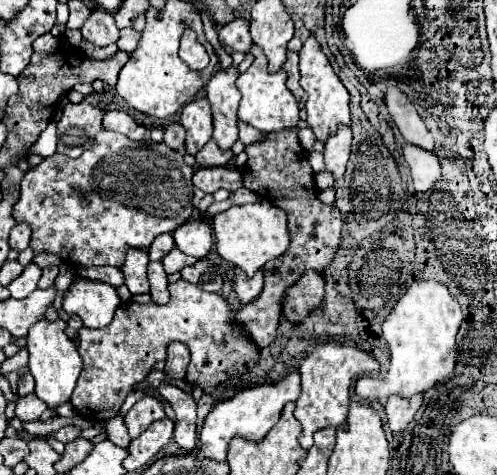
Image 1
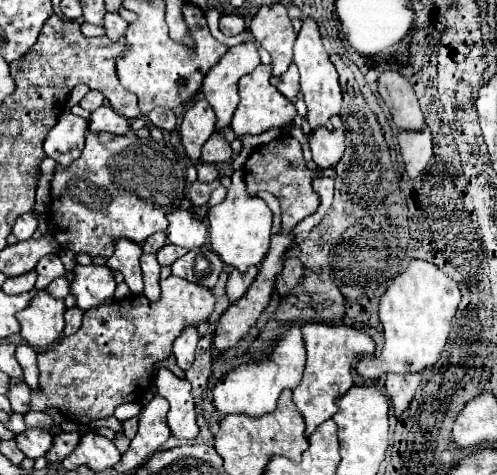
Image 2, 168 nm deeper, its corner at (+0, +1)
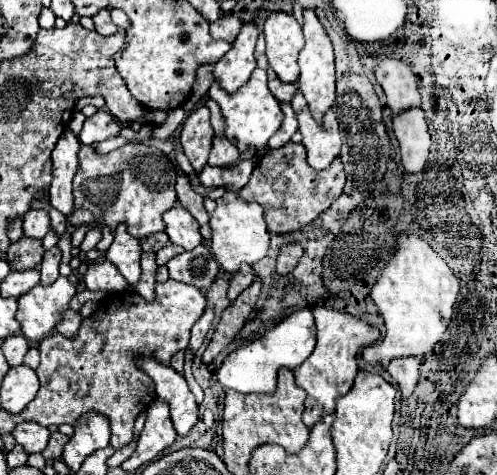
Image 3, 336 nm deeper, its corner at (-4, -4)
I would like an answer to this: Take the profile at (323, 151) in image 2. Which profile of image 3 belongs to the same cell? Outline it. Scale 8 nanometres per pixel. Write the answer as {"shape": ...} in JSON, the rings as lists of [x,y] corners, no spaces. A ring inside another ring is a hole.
{"shape":[[[308,109],[296,113],[298,119],[298,131],[302,133],[302,145],[306,147],[306,159],[308,165],[316,171],[326,169],[332,159],[340,153],[340,124],[333,110],[329,110],[322,123],[316,123]]]}

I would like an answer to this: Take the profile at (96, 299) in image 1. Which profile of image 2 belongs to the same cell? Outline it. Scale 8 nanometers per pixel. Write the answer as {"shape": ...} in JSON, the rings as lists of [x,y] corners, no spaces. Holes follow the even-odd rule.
{"shape":[[[76,266],[74,280],[70,282],[70,294],[76,298],[76,306],[84,312],[106,304],[114,298],[116,282],[108,266]]]}

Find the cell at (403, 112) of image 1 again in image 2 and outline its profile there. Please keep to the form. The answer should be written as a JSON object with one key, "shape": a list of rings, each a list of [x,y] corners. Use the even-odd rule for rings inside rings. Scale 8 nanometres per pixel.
{"shape":[[[382,72],[378,78],[378,92],[390,108],[392,120],[400,130],[424,130],[426,122],[420,112],[412,84],[398,72]]]}

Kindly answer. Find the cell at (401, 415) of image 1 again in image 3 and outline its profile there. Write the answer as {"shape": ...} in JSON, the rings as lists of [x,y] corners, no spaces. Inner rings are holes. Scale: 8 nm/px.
{"shape":[[[400,357],[400,359],[392,359],[386,367],[394,383],[400,387],[402,399],[408,399],[418,383],[418,365],[420,361],[416,357]]]}

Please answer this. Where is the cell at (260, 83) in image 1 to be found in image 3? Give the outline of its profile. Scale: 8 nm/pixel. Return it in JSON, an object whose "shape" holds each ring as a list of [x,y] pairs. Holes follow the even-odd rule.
{"shape":[[[254,69],[252,77],[246,81],[244,87],[240,87],[236,93],[226,93],[216,81],[212,83],[208,97],[212,97],[222,111],[222,119],[226,123],[226,137],[240,149],[262,149],[266,147],[268,139],[280,129],[282,123],[282,111],[280,111],[280,103],[272,97],[272,93],[268,91],[266,85],[266,71],[264,69]]]}

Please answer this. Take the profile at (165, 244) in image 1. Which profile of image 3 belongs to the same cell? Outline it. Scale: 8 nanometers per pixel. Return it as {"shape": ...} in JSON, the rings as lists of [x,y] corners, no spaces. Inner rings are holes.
{"shape":[[[160,231],[160,233],[152,233],[150,237],[146,237],[146,239],[140,241],[140,245],[142,245],[144,251],[154,251],[154,253],[160,251],[166,243],[168,243],[168,235],[166,235],[164,231]]]}

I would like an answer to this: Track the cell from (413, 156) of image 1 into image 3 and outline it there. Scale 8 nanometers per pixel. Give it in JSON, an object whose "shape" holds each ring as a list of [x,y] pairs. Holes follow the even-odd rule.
{"shape":[[[406,109],[394,115],[394,133],[400,143],[402,165],[408,173],[424,169],[430,149],[430,135],[422,109]]]}

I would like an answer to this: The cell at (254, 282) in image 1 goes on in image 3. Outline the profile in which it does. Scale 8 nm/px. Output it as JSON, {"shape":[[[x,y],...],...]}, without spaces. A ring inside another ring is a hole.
{"shape":[[[240,265],[240,271],[232,277],[230,281],[230,289],[228,289],[228,299],[234,301],[244,289],[248,289],[254,281],[254,271],[250,265]]]}

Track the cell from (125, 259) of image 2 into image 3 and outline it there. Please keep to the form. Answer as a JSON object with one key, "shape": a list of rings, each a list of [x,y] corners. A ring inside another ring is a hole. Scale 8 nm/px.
{"shape":[[[122,223],[112,231],[112,235],[114,241],[106,251],[106,259],[118,267],[118,271],[130,285],[134,285],[140,279],[140,241],[128,235],[126,225]]]}

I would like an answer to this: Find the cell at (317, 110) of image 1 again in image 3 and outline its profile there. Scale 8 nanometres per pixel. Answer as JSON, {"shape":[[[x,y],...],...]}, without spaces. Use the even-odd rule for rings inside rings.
{"shape":[[[304,9],[304,37],[306,37],[306,45],[298,55],[298,65],[300,65],[300,79],[298,79],[298,87],[306,97],[308,109],[312,113],[312,117],[316,121],[322,121],[324,113],[332,107],[334,97],[336,97],[336,85],[334,85],[334,49],[332,43],[322,27],[322,23],[318,21],[316,13],[312,9]]]}

